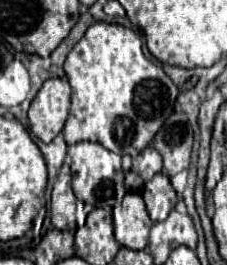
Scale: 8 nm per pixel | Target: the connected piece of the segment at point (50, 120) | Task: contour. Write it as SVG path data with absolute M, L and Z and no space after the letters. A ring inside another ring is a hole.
M64 77L46 79L28 109L30 131L44 143L50 143L62 131L68 111L70 111L68 79Z

